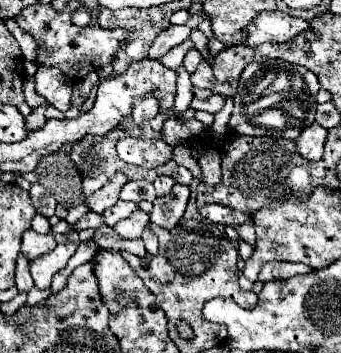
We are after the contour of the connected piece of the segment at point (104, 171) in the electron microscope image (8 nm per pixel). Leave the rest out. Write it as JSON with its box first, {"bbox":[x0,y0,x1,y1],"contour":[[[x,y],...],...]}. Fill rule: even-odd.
{"bbox":[70,120,162,196],"contour":[[[124,120],[118,128],[114,128],[114,130],[112,130],[110,134],[106,134],[106,136],[86,136],[86,138],[82,138],[80,142],[76,142],[76,144],[72,146],[70,158],[72,158],[72,162],[76,164],[76,168],[78,168],[80,176],[82,176],[82,192],[84,192],[84,196],[90,196],[90,194],[98,192],[98,190],[110,180],[110,176],[114,176],[116,172],[126,174],[128,180],[154,180],[154,178],[158,176],[156,170],[140,170],[140,166],[128,166],[126,162],[122,162],[122,160],[118,158],[118,154],[116,154],[116,142],[118,142],[122,136],[142,136],[142,138],[154,138],[154,140],[156,140],[156,138],[162,138],[162,134],[156,132],[156,130],[152,130],[150,124],[144,124],[142,130],[140,130],[132,120]]]}

